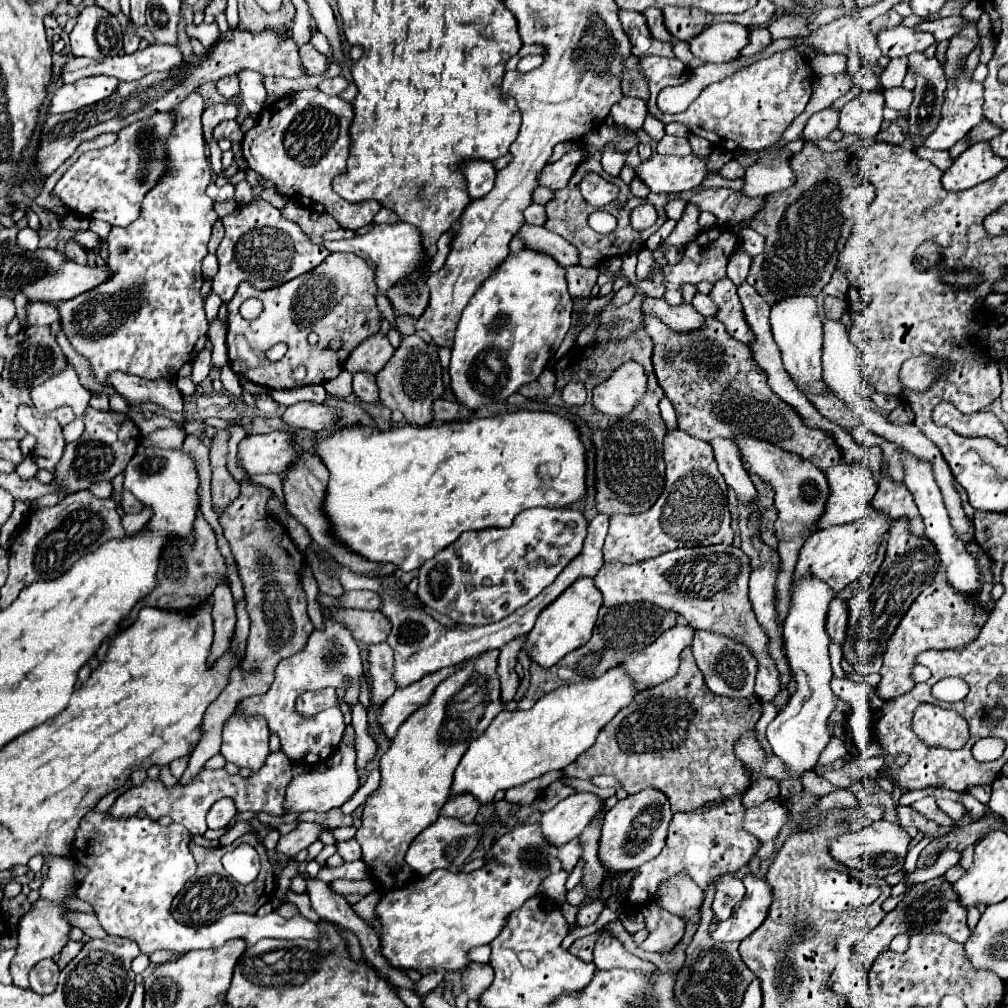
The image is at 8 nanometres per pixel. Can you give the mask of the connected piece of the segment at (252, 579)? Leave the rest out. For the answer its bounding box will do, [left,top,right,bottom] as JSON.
[179,479,313,785]

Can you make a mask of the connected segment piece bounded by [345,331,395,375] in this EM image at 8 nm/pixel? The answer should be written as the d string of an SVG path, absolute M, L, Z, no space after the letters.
M379 331L371 337L367 337L363 343L359 343L353 353L349 355L349 359L345 361L347 371L355 373L355 371L367 371L367 373L377 373L387 359L393 355L393 345L389 343L389 339Z

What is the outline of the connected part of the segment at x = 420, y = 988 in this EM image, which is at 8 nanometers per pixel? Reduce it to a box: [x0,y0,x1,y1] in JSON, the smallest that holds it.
[414,972,443,995]

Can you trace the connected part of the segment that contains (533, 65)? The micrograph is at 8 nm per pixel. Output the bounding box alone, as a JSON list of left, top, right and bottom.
[517,55,543,73]

